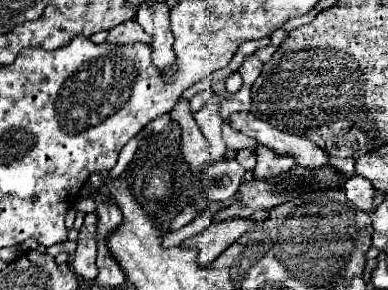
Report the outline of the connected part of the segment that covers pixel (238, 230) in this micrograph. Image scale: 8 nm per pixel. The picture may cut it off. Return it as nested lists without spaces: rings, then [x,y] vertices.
[[[234,217],[234,219],[226,219],[222,223],[210,225],[206,231],[198,233],[192,239],[192,243],[196,243],[196,247],[198,247],[198,265],[210,267],[212,261],[228,245],[232,245],[244,231],[246,231],[246,219]]]

